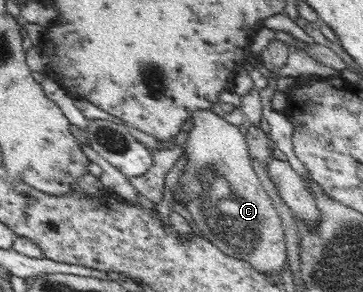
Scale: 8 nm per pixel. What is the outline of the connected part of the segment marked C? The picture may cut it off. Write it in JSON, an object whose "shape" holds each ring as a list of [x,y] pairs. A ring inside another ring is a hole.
{"shape":[[[201,110],[193,114],[193,129],[183,145],[184,156],[188,164],[180,176],[180,185],[184,194],[186,208],[192,214],[194,227],[201,236],[212,242],[225,254],[249,262],[261,273],[273,273],[287,265],[287,245],[282,225],[273,201],[263,190],[263,183],[252,167],[249,142],[244,129],[239,129],[212,111]]]}

